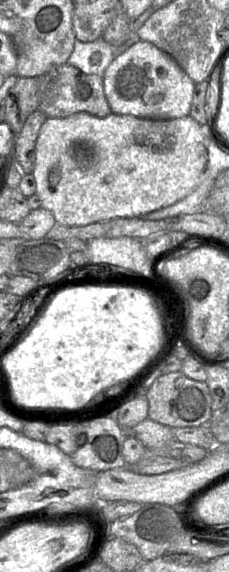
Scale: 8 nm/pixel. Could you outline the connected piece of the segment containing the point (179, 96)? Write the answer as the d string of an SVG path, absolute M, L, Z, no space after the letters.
M134 38L132 39L128 45L128 48L126 51L124 51L122 54L118 55L107 67L103 80L104 80L104 92L106 95L106 99L108 101L108 104L110 105L110 108L112 110L112 113L119 114L119 115L131 115L137 118L143 118L143 119L175 119L175 118L182 118L186 116L190 116L190 110L191 110L191 103L193 99L193 93L196 83L187 75L187 73L179 66L179 64L167 53L157 48L154 44Z

